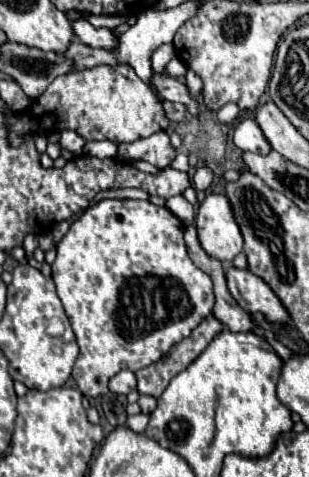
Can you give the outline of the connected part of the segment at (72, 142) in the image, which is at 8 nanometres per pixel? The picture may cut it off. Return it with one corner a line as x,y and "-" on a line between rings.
63,131
61,137
59,137
59,145
61,145
61,149
65,149
73,155
81,155
85,139
81,135
77,135
75,131

